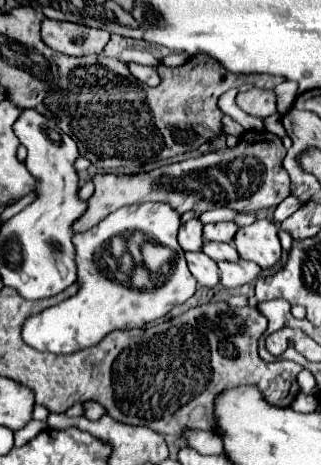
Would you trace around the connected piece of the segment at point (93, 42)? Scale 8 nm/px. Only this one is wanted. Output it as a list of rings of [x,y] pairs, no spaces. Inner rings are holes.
[[[45,19],[41,25],[41,37],[47,47],[63,55],[87,57],[87,55],[99,55],[105,49],[111,33],[79,23]]]

